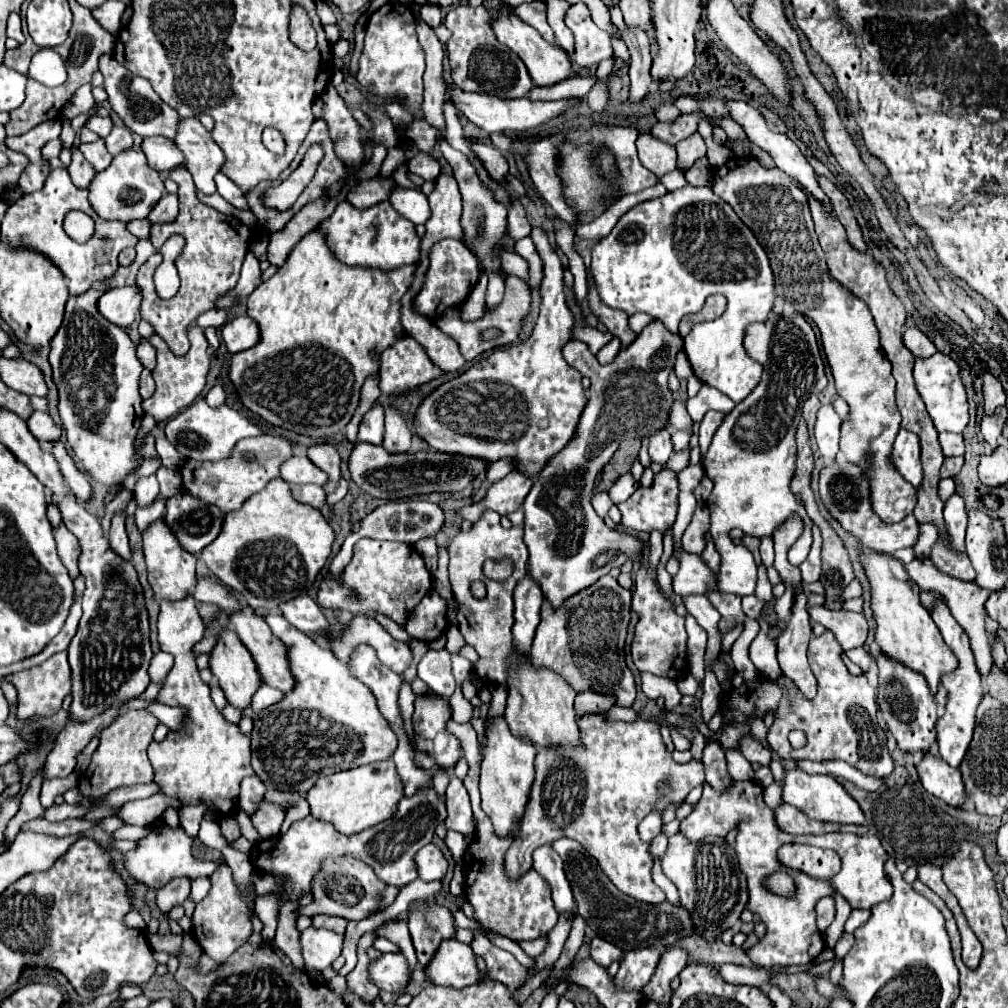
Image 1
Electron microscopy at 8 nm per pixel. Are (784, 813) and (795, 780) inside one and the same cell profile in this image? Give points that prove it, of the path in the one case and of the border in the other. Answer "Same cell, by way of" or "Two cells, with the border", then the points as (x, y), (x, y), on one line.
Two cells, with the border (785, 802), (799, 809), (799, 812), (806, 814), (810, 819), (831, 822), (832, 825), (845, 824)

